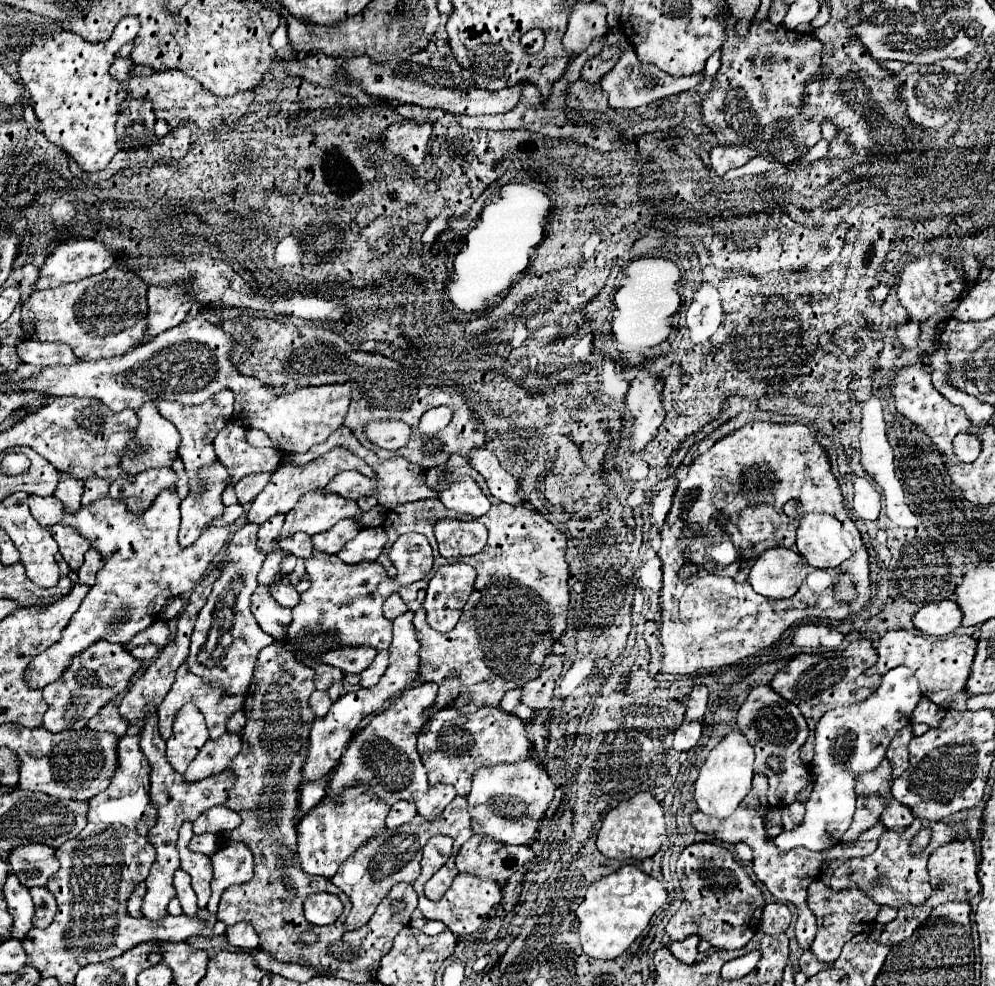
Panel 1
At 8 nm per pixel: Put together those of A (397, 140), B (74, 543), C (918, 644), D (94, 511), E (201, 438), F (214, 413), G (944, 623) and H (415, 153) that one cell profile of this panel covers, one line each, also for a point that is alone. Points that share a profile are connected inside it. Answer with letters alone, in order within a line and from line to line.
A H
B
C
D
E F
G

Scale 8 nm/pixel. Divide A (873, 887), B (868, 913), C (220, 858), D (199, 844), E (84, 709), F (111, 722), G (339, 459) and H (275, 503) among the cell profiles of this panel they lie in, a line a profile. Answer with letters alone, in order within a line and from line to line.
A
B
C
D
E
F
G H

